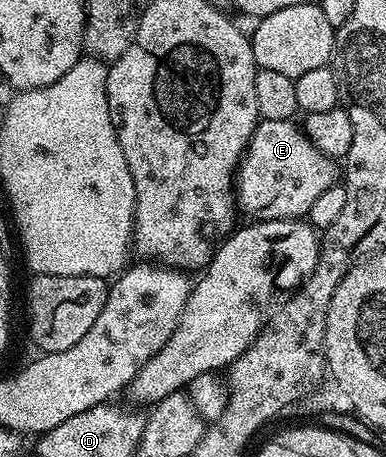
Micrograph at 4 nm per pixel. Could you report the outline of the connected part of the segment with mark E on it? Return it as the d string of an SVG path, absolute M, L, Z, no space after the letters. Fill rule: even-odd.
M259 121L250 137L236 175L236 202L251 219L301 219L339 181L339 163L301 125L294 125L293 121Z

